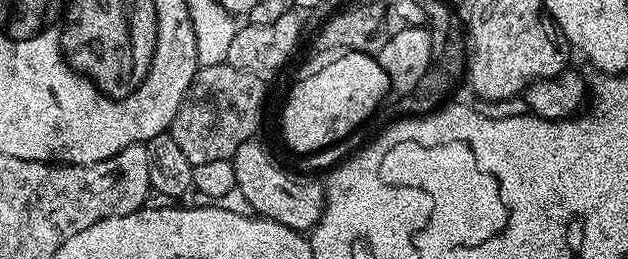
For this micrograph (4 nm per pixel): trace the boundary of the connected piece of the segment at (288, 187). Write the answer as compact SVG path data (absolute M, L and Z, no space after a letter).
M257 140L239 144L233 153L232 164L235 168L237 189L247 196L254 215L269 218L292 230L312 231L325 211L325 188L316 177L305 172L285 171Z

